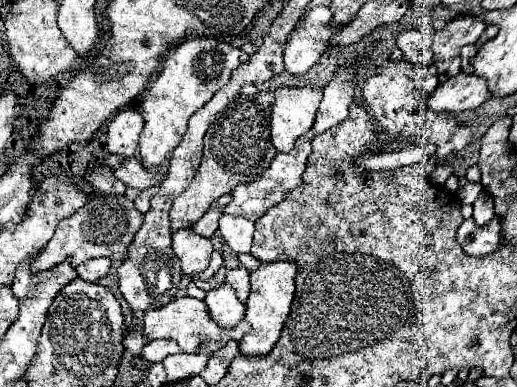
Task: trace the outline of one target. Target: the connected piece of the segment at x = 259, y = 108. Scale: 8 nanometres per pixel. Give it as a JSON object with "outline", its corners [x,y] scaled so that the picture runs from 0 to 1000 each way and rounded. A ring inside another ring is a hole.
{"outline":[[[499,238],[495,248],[456,248],[433,289],[410,315],[395,351],[395,403],[371,475],[337,517],[329,543],[333,594],[368,589],[429,501],[449,496],[460,475],[480,475],[511,444],[534,398],[522,367],[522,279],[530,238]]]}

